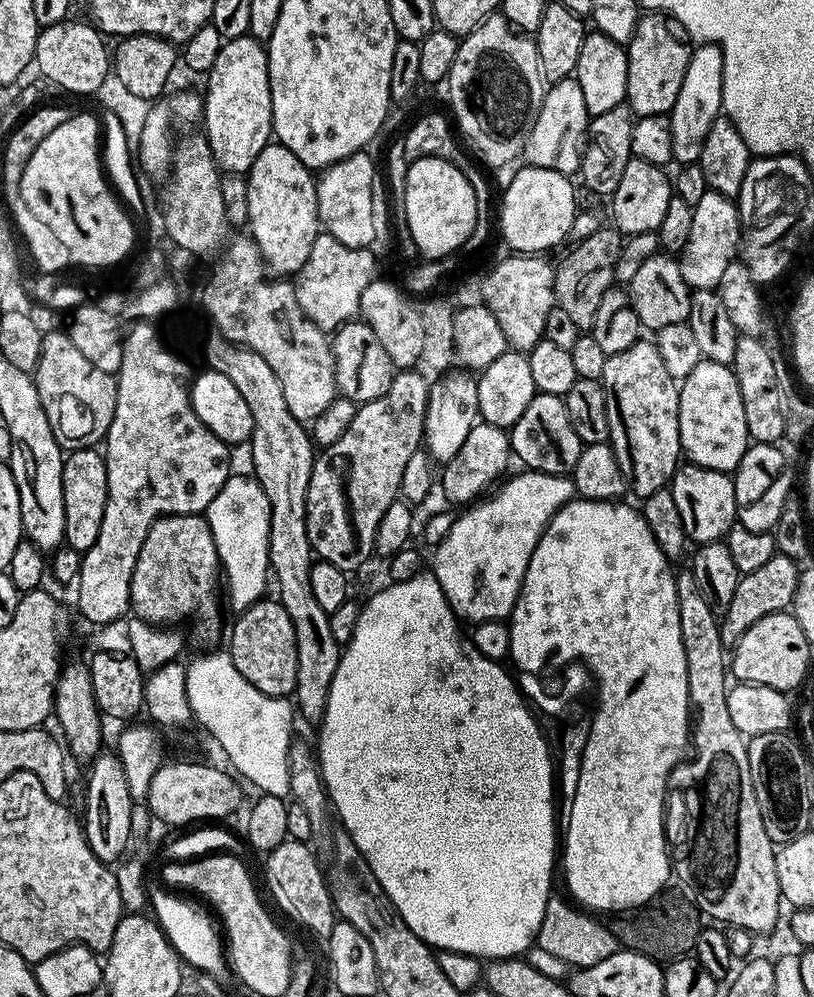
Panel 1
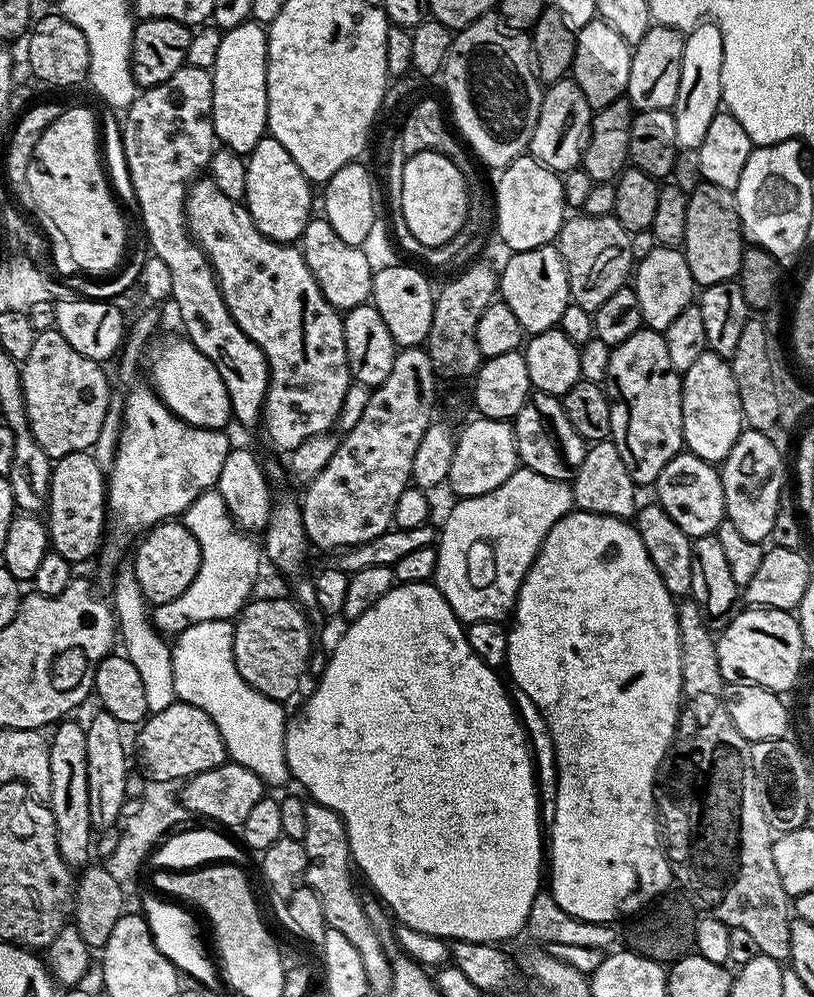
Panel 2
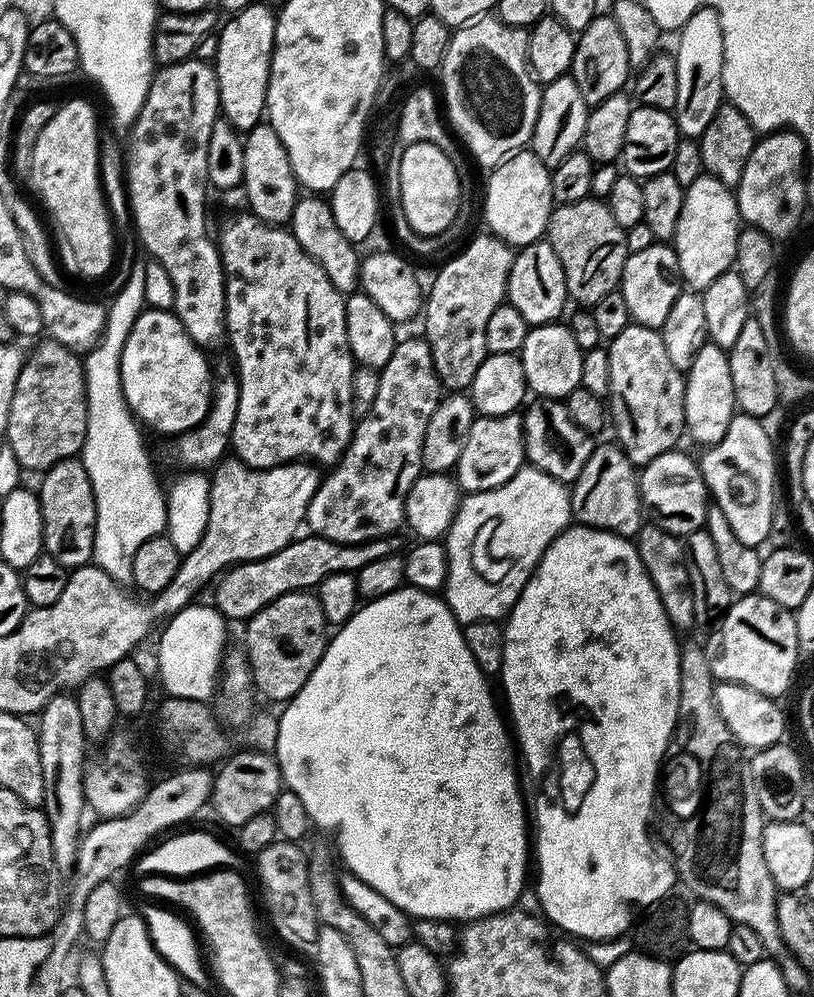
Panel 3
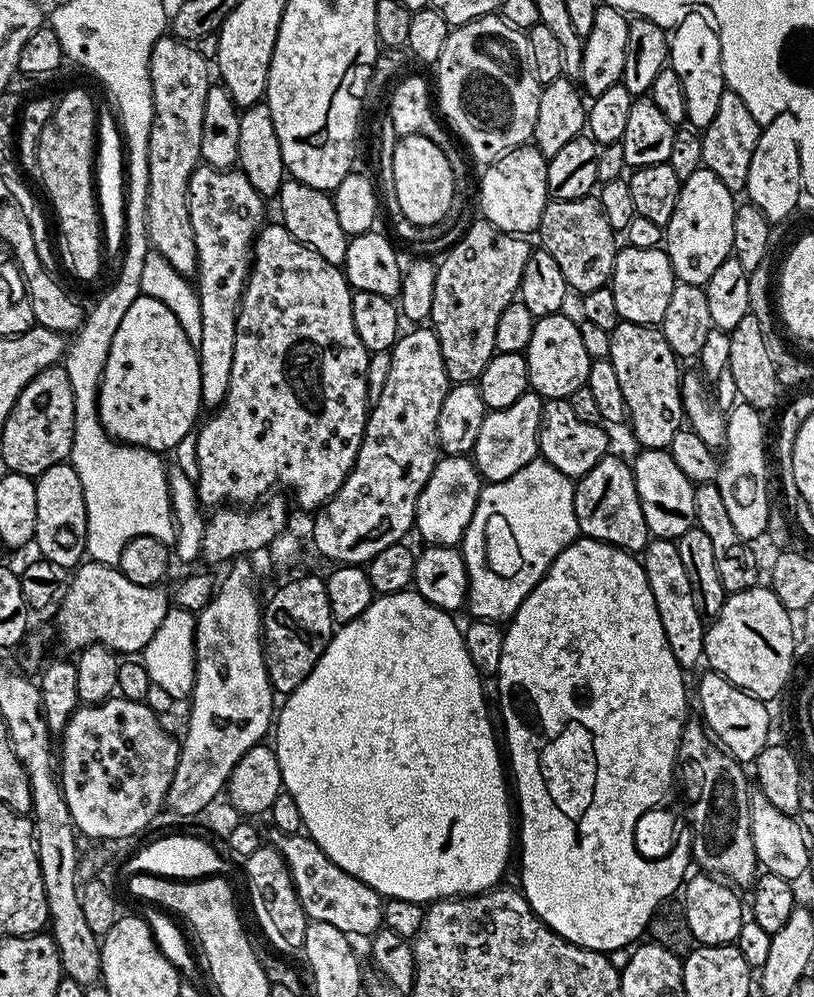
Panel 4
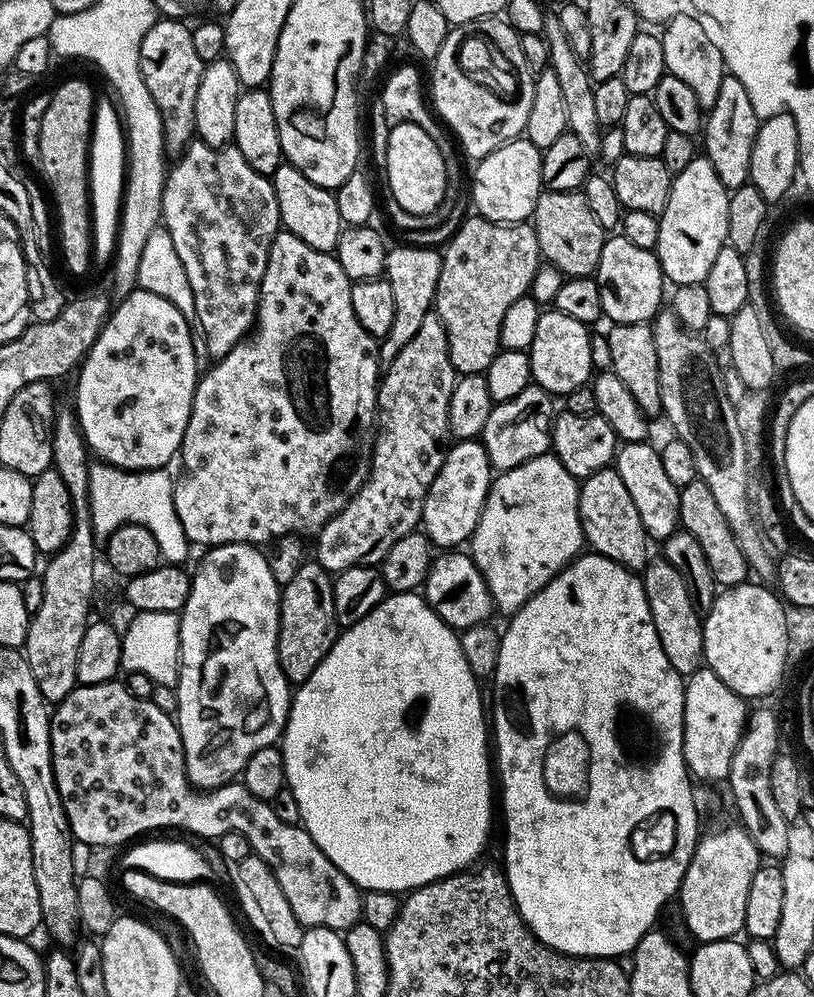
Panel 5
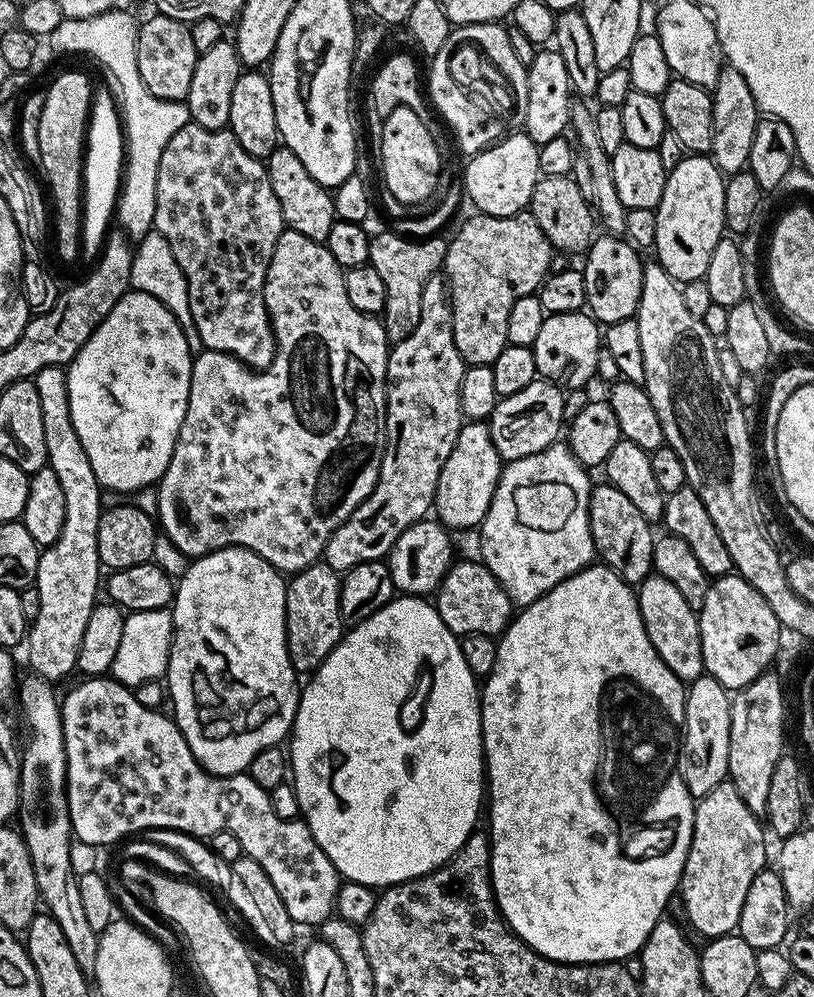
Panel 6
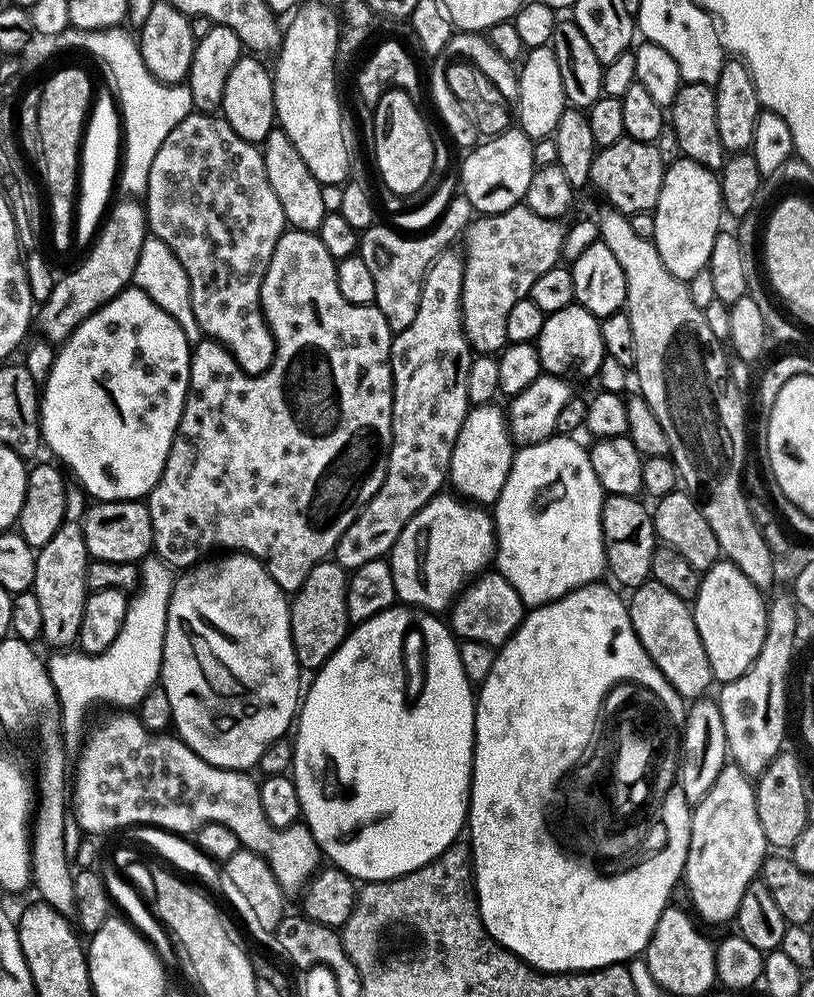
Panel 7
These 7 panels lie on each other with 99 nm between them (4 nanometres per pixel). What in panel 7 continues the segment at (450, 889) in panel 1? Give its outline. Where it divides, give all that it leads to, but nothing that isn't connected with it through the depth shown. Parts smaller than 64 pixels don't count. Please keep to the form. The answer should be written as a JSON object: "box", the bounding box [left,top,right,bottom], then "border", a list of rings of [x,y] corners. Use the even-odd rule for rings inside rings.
{"box":[290,606,476,882],"border":[[[393,606],[374,614],[374,618],[363,620],[349,631],[348,635],[334,650],[334,654],[315,673],[312,685],[307,685],[298,709],[298,719],[294,724],[294,747],[292,750],[292,766],[290,775],[296,784],[300,799],[300,814],[303,823],[312,831],[312,837],[320,847],[321,853],[328,856],[335,867],[347,872],[349,876],[360,882],[373,880],[389,880],[395,876],[405,876],[408,872],[426,866],[434,858],[438,858],[465,831],[468,819],[468,795],[472,789],[472,755],[476,741],[476,696],[474,685],[466,678],[466,670],[462,670],[460,645],[451,627],[444,624],[443,619],[432,614],[421,615],[420,640],[424,643],[424,681],[420,684],[420,692],[408,696],[408,684],[404,681],[404,639],[408,636],[408,623],[413,613],[404,606]]]}

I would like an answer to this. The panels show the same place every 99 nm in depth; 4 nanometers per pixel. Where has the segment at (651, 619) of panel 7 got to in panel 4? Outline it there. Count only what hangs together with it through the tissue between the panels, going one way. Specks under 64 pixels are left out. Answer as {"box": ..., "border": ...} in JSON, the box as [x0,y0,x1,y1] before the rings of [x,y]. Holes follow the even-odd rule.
{"box":[642,539,706,670],"border":[[[649,539],[642,553],[642,563],[646,582],[650,582],[650,594],[654,594],[654,606],[658,606],[658,618],[662,618],[670,654],[674,654],[681,668],[691,670],[699,660],[701,663],[705,659],[706,621],[698,614],[698,606],[694,606],[694,590],[690,590],[690,578],[678,554],[676,541]]]}

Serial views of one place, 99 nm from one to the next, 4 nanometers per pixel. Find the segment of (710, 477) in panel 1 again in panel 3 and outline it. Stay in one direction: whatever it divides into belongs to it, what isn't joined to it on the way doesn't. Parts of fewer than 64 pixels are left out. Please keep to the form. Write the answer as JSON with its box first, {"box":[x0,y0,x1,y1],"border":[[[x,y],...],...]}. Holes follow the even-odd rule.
{"box":[639,450,710,538],"border":[[[681,450],[658,454],[650,463],[639,469],[640,499],[643,500],[647,515],[662,530],[686,538],[691,532],[705,527],[710,507],[710,493],[702,478],[702,470]]]}

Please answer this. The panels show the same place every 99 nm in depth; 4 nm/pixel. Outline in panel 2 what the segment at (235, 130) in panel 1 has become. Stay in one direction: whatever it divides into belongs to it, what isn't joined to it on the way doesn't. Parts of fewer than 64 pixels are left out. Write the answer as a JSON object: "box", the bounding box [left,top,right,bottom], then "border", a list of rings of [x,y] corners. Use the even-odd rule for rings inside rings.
{"box":[210,18,270,154],"border":[[[250,18],[244,24],[227,29],[221,35],[218,58],[210,71],[214,86],[212,121],[217,141],[241,154],[252,152],[268,132],[270,102],[266,98],[268,34],[265,25]]]}

